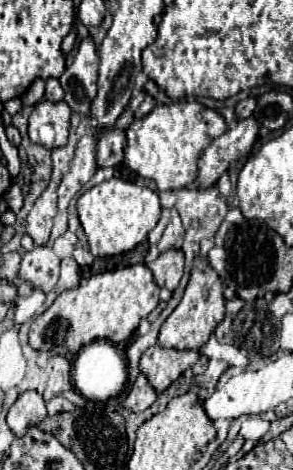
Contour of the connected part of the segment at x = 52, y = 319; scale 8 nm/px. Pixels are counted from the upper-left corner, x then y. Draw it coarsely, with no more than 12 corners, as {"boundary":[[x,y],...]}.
{"boundary":[[145,263],[57,295],[29,343],[59,355],[121,343],[157,305]]}

